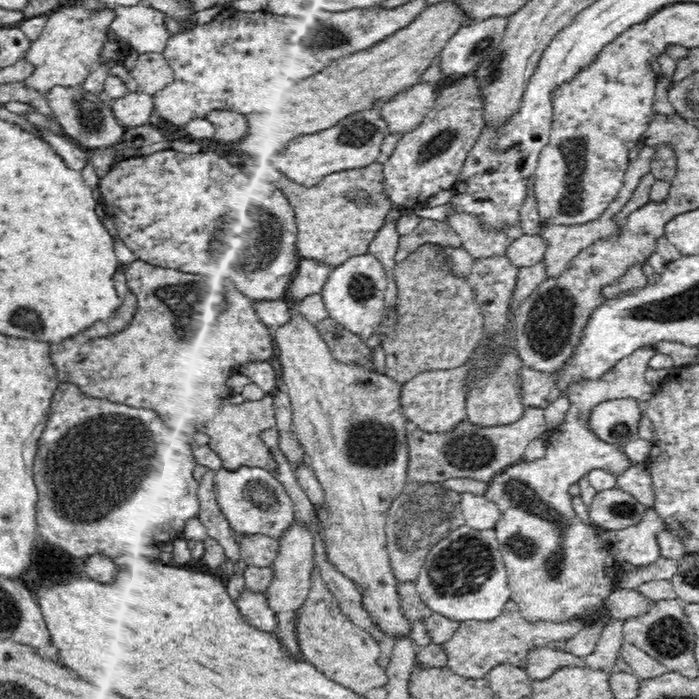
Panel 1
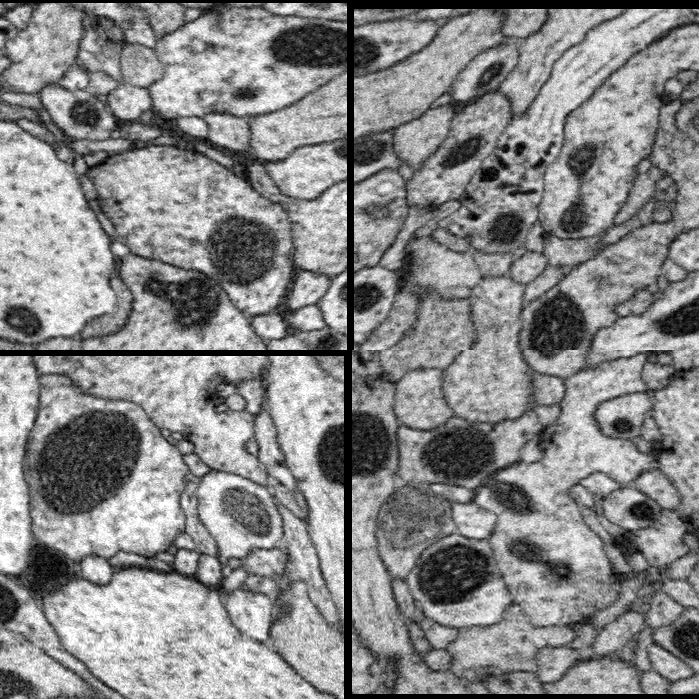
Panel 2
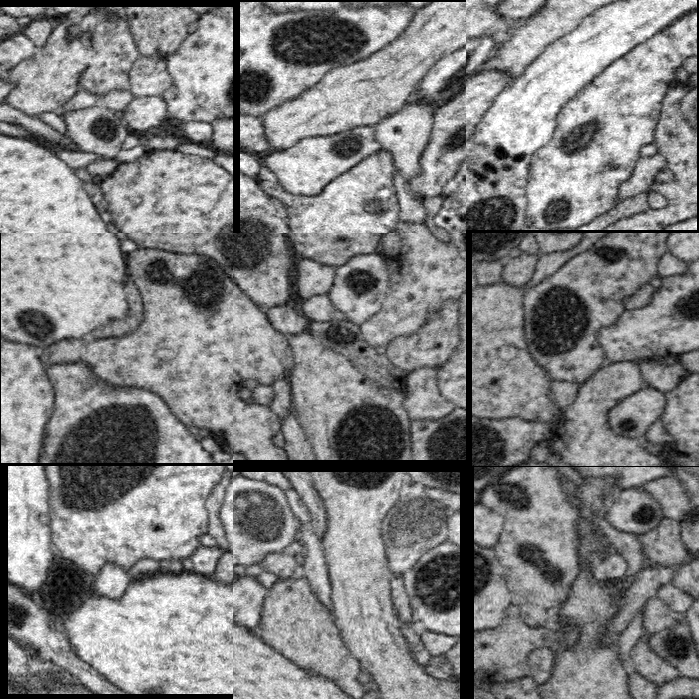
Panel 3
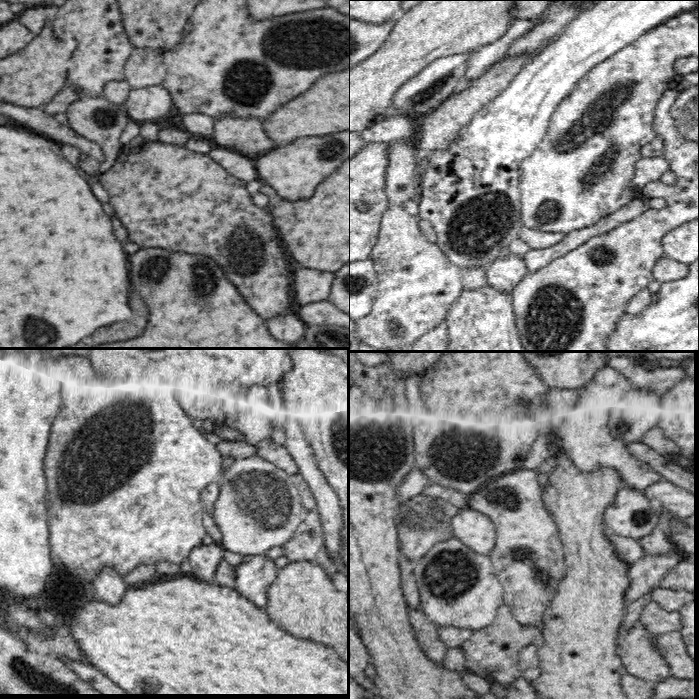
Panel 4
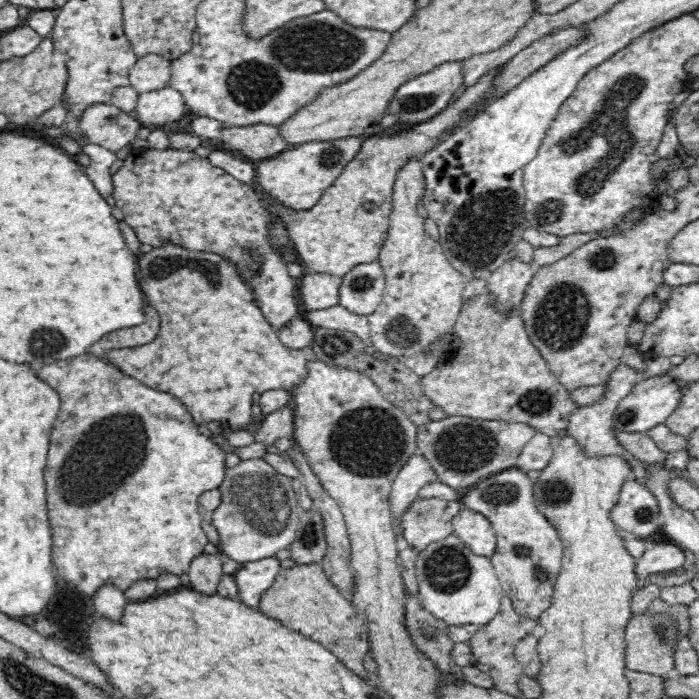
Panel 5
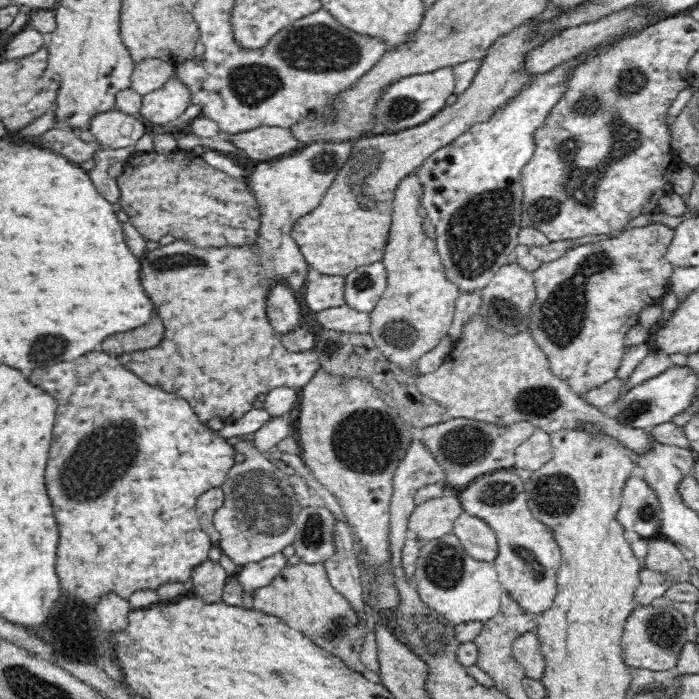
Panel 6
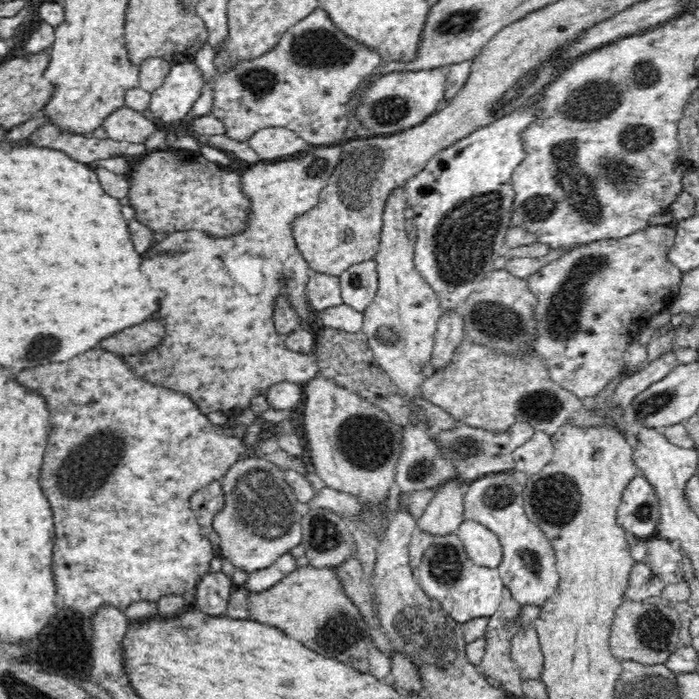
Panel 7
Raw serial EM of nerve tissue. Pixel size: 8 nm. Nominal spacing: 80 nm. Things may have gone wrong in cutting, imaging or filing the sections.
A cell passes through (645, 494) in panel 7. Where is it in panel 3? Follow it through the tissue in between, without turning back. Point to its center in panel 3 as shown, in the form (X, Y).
(634, 511)

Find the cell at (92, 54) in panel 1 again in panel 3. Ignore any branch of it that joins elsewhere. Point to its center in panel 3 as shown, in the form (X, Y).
(41, 82)

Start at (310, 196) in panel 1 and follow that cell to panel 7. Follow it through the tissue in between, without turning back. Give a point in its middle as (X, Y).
(347, 226)

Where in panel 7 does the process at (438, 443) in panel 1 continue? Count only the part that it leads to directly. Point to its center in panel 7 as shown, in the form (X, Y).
(474, 452)

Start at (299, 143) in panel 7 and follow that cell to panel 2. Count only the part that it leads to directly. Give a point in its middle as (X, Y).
(230, 131)

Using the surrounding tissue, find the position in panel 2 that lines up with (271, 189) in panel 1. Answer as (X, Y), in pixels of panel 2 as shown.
(270, 200)

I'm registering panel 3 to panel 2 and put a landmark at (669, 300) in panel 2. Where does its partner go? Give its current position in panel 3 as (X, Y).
(665, 290)

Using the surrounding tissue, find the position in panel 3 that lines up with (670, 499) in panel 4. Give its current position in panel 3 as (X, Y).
(680, 494)

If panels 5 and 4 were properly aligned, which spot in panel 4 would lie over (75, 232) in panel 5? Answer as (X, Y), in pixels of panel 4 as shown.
(70, 229)

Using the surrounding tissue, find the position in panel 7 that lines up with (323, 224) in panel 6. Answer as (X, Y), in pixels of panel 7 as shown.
(319, 222)

